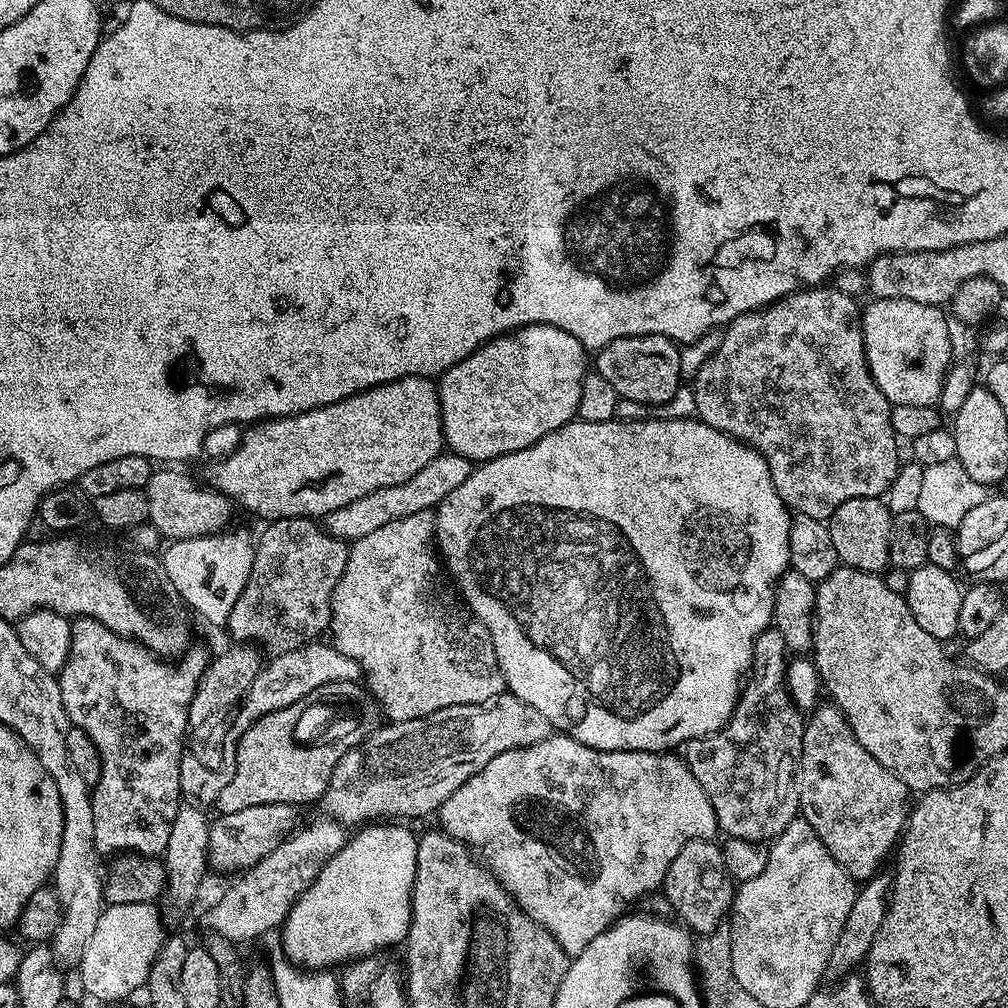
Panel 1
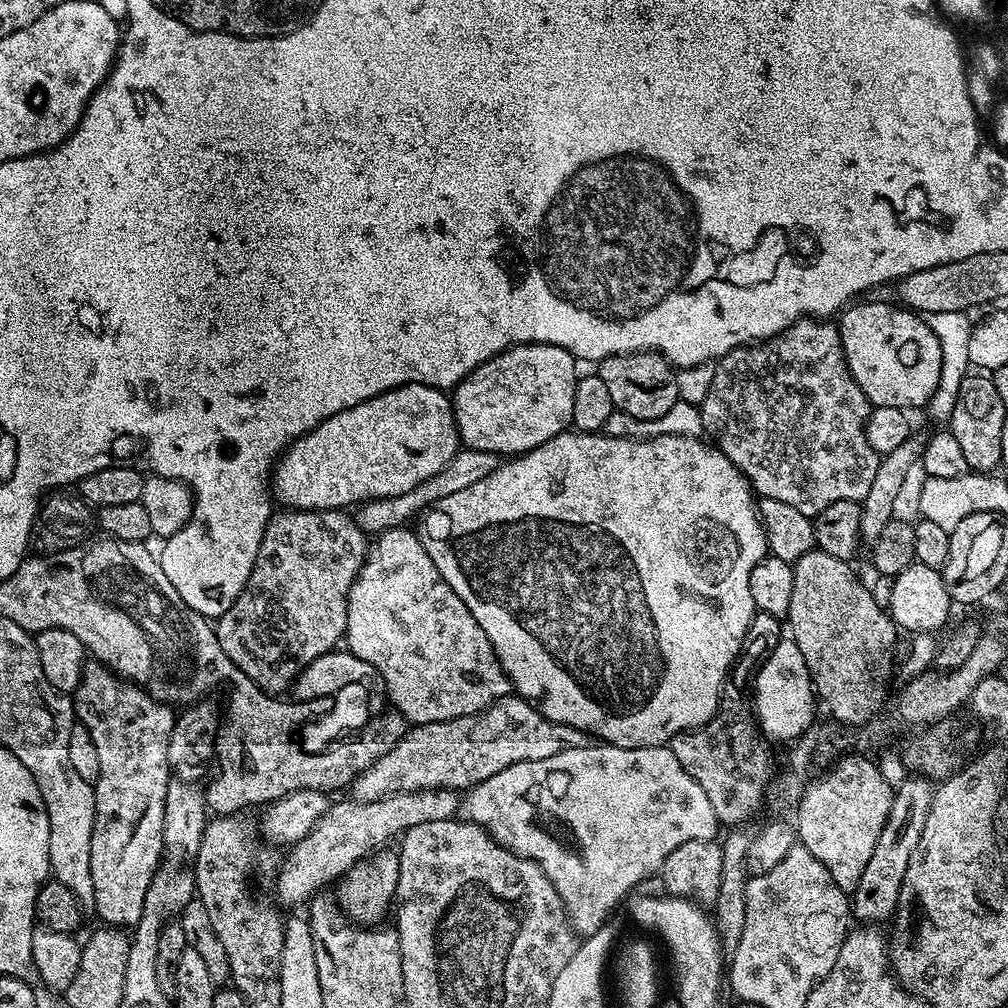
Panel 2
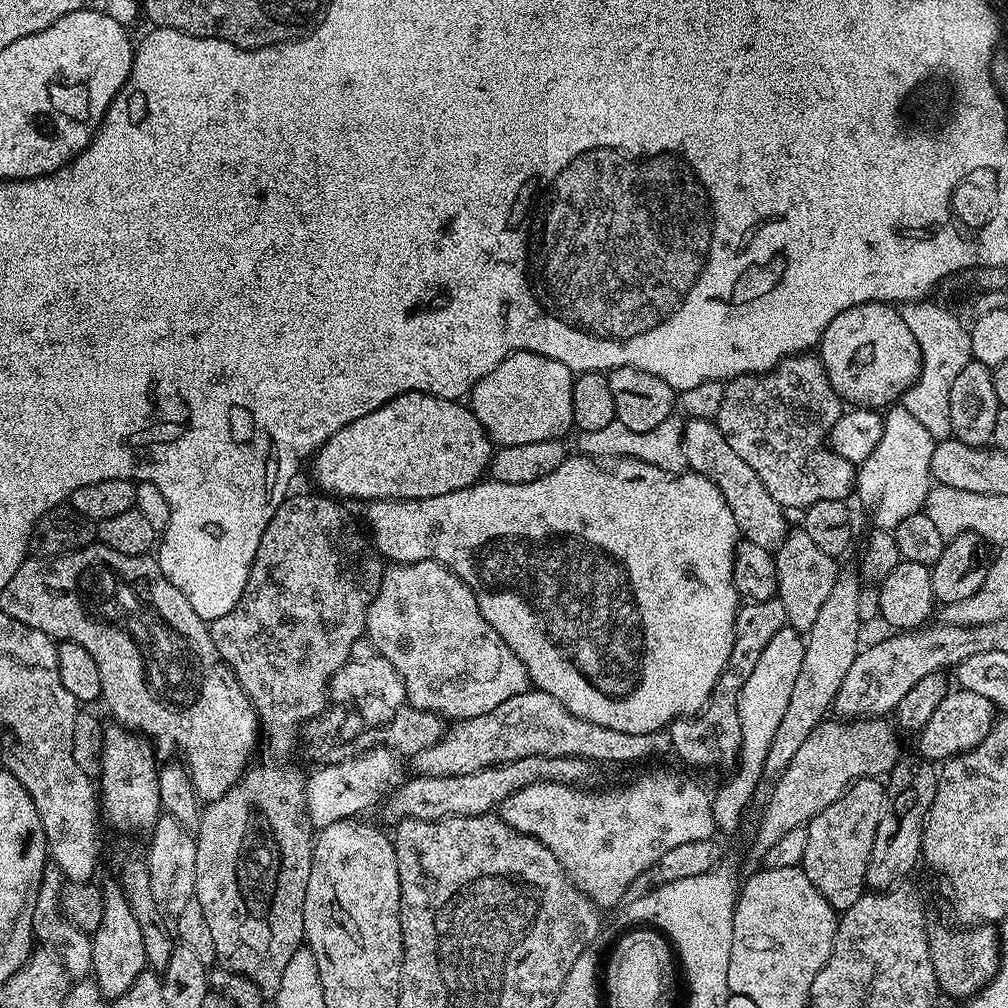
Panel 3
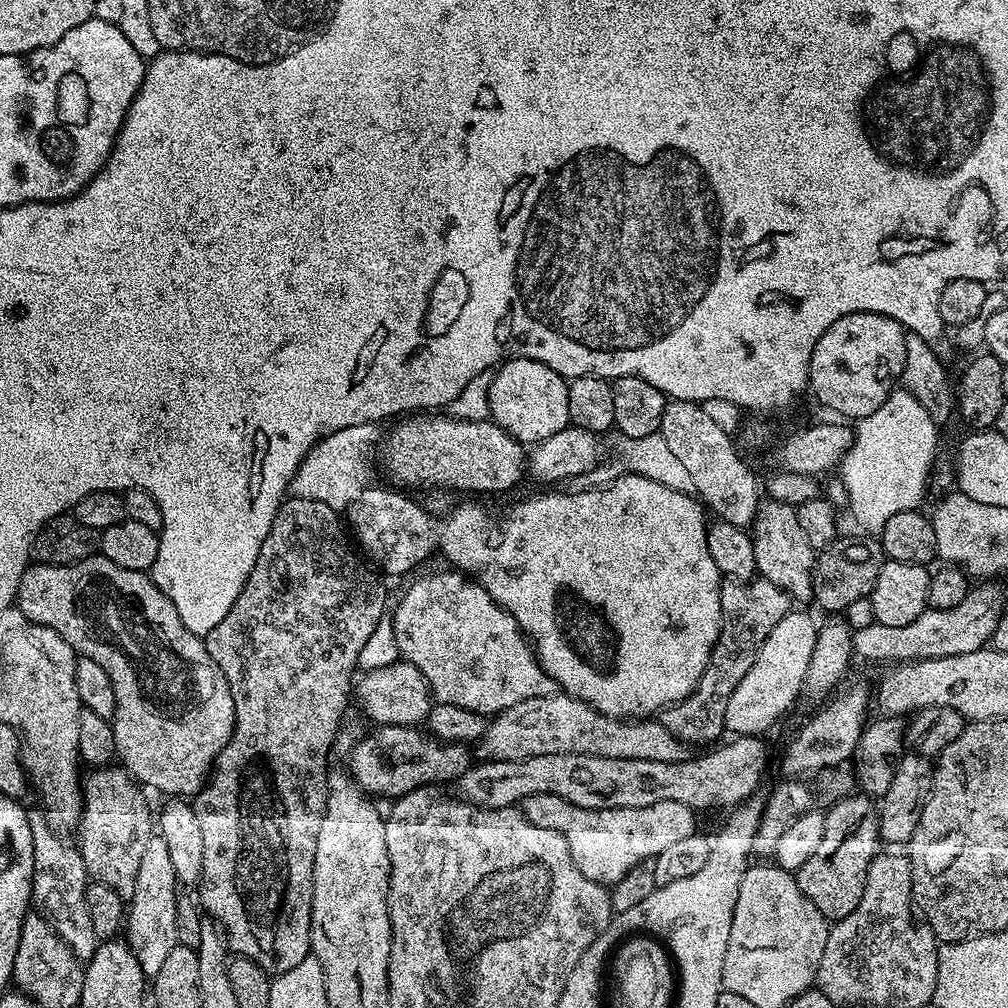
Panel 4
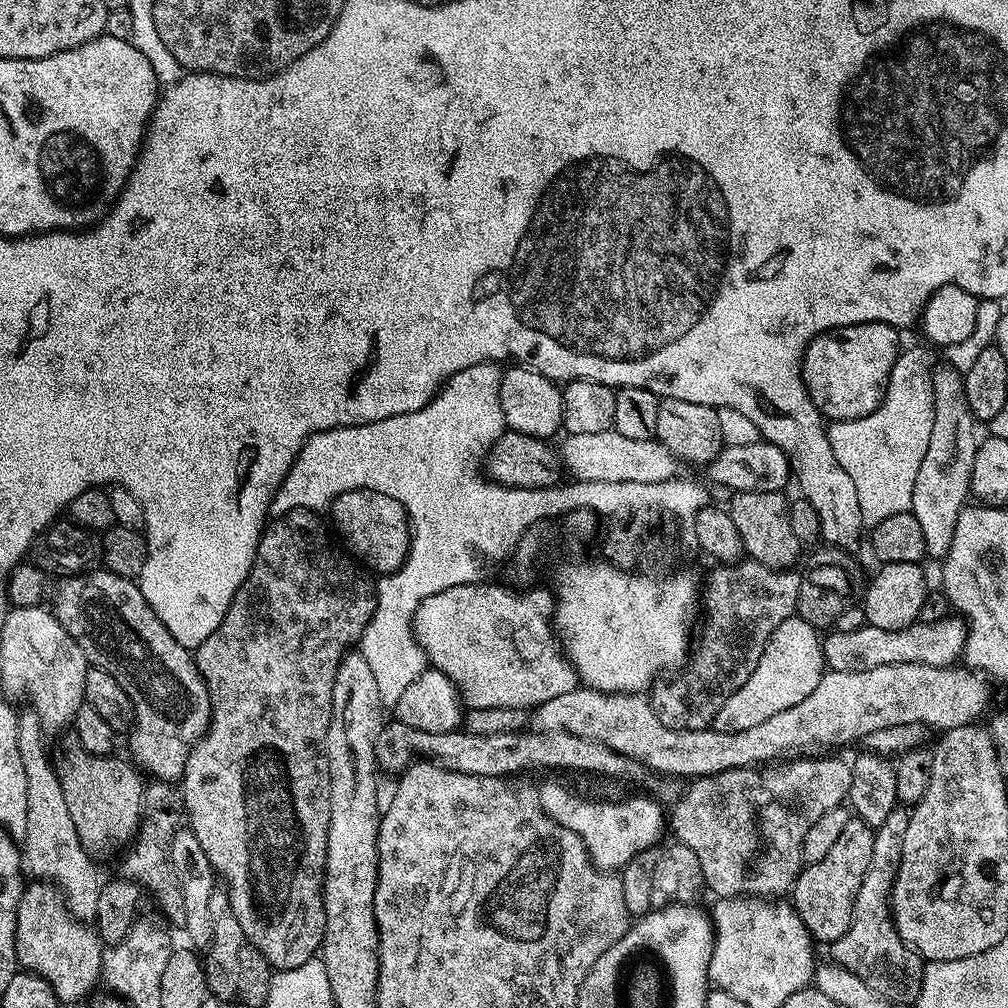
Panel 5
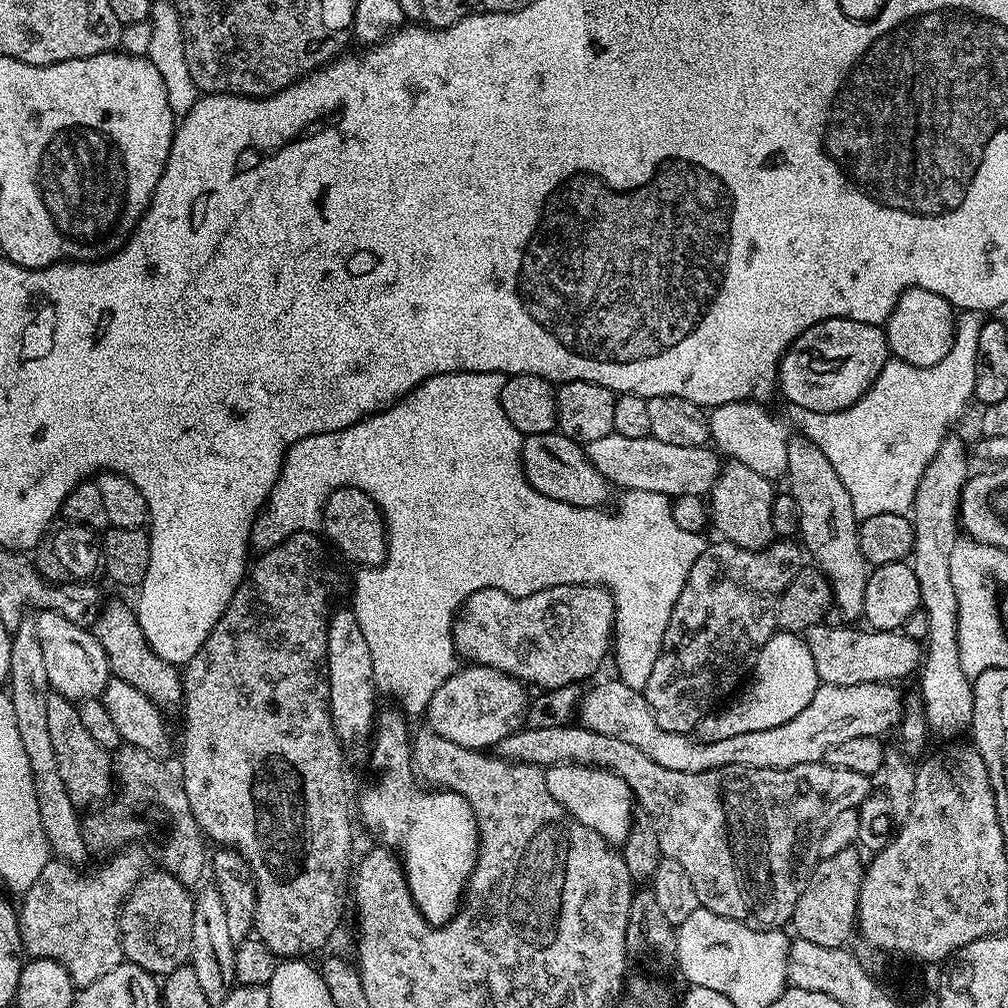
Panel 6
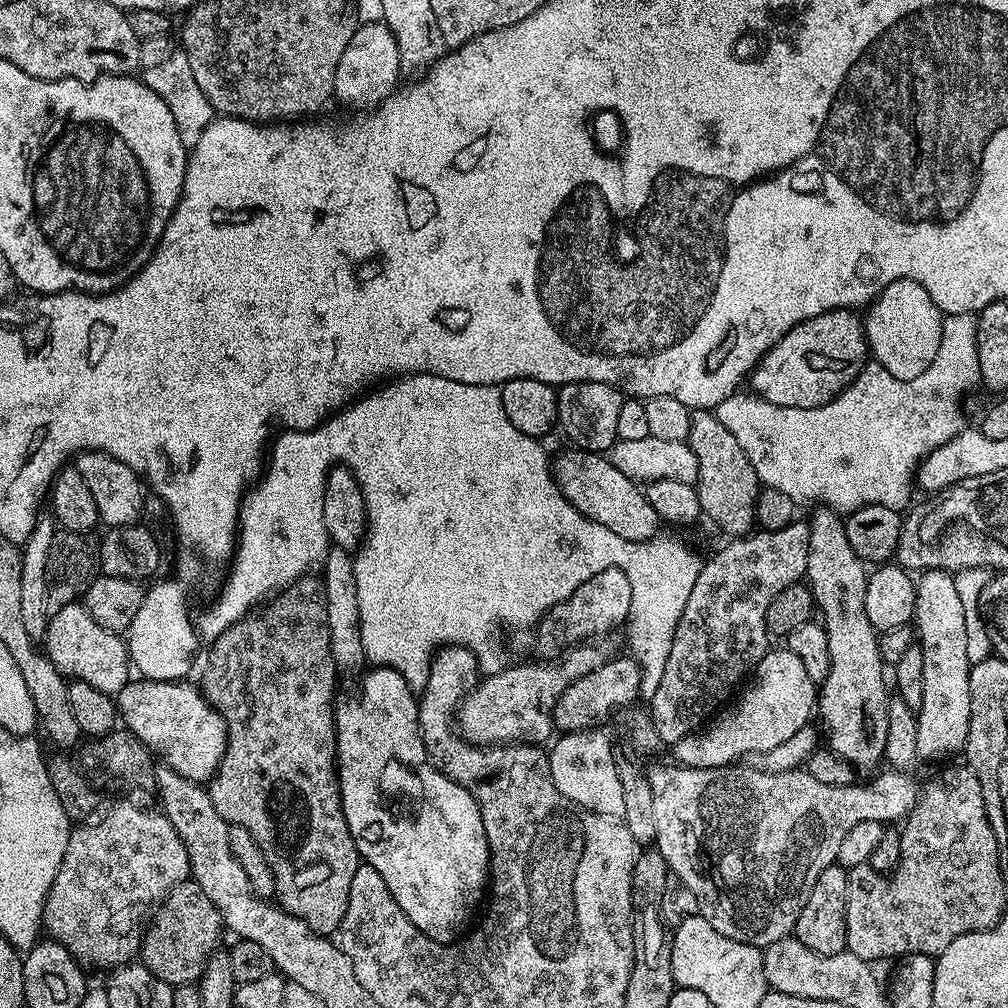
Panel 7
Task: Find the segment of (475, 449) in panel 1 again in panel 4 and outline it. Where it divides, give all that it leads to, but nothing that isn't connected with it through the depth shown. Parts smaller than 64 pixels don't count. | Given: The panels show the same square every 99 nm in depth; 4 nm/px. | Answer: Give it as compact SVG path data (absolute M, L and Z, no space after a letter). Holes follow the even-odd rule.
M521 356L509 358L495 369L492 385L488 387L488 414L493 424L503 432L508 432L515 440L525 446L541 444L550 434L558 434L558 430L569 427L570 398L568 397L568 380L558 374L550 366L542 362L534 362Z

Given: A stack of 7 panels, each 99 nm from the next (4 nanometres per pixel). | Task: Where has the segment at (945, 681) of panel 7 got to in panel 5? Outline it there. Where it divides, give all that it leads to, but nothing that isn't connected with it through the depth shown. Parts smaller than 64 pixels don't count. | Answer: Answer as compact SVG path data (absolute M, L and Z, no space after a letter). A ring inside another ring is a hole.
M951 365L935 367L932 373L932 397L934 421L926 455L918 468L911 495L910 510L918 519L926 543L926 554L942 558L953 541L954 526L958 514L966 506L970 496L971 472L979 446L976 438L976 419L966 399L963 373Z

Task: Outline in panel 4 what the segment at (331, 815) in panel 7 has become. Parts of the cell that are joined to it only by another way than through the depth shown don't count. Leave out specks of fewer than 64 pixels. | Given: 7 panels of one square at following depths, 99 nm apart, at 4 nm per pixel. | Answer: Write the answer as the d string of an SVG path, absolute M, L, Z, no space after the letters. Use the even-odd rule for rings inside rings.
M292 496L285 499L276 511L270 534L266 534L266 542L262 542L262 550L258 550L254 570L250 570L238 598L234 598L230 614L226 614L226 618L222 618L222 622L218 622L218 626L214 626L214 630L210 630L204 640L210 658L220 667L230 686L236 725L228 744L216 758L214 771L194 797L198 822L202 825L202 874L198 885L198 900L203 911L207 915L209 912L213 916L209 917L222 929L229 949L237 957L258 962L258 966L262 966L262 970L266 970L273 978L282 975L286 970L294 970L294 966L298 966L298 962L302 962L312 951L314 850L318 850L318 829L322 826L322 818L328 805L328 751L333 751L336 733L342 728L340 719L348 708L348 696L350 700L350 693L354 688L352 671L357 671L362 646L366 646L370 634L374 634L374 630L386 616L384 603L388 600L388 592L379 575L381 573L354 547L337 509L326 506L326 502L318 502L315 498Z

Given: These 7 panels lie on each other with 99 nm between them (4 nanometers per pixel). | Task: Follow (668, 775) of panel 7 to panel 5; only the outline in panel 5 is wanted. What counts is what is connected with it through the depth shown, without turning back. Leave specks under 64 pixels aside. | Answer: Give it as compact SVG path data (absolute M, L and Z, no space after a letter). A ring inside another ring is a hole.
M398 718L385 723L382 734L378 734L376 743L376 763L393 774L399 774L417 758L435 760L443 768L454 770L458 774L474 774L475 776L515 777L515 772L530 768L566 768L578 772L597 772L600 776L624 776L630 768L626 754L618 754L618 750L610 750L610 746L602 746L602 742L594 742L586 738L578 738L578 734L565 732L507 732L506 734L470 734L467 730L430 734L426 730L414 730L414 726L406 726ZM824 754L821 760L812 760L816 758L796 758L785 768L776 769L776 766L768 766L761 770L759 767L750 768L731 768L725 772L720 772L717 776L698 776L691 781L692 784L680 796L680 801L670 808L670 832L673 832L675 839L679 843L685 844L690 850L694 850L694 858L698 858L698 866L702 866L702 878L704 879L704 888L713 892L716 898L780 898L783 894L791 893L793 884L800 874L804 855L802 846L806 838L806 830L826 814L826 810L839 808L845 803L850 782L852 781L852 770L849 761L831 760L831 755Z

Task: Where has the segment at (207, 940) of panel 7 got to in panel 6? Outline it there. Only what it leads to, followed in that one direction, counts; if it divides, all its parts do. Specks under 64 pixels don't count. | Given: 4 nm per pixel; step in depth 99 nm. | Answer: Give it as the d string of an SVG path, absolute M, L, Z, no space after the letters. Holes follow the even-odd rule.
M163 870L147 873L124 900L120 910L120 941L125 959L129 963L142 966L144 970L158 978L185 967L192 959L195 905L196 901L190 888L183 885L178 878Z

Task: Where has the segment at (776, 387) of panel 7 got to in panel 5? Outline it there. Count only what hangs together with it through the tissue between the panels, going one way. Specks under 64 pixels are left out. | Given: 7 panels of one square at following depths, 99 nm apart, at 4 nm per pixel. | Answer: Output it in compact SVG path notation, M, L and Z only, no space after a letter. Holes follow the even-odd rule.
M866 322L855 324L845 328L834 328L830 332L824 332L821 336L815 336L808 343L808 349L804 352L804 365L800 371L804 377L804 385L821 416L829 421L857 420L866 414L870 414L884 397L884 387L892 373L892 367L898 353L901 351L901 333L890 327L889 324L878 322Z

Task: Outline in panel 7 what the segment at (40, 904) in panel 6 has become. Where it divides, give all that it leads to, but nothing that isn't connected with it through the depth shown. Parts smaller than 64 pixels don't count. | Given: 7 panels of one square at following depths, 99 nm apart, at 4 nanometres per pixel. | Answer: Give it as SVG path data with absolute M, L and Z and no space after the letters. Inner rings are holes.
M120 800L97 824L93 822L84 822L79 826L73 827L70 838L66 842L66 854L62 858L62 866L58 866L58 874L48 891L48 897L44 903L44 917L42 919L42 928L51 939L57 940L81 966L92 968L108 968L115 970L122 964L131 964L141 955L142 929L140 930L140 920L144 920L153 915L154 909L167 897L169 891L177 888L179 884L185 883L189 879L192 867L186 846L174 830L174 826L168 821L163 811L156 810L151 812L148 808L143 808L140 804L135 804L132 800Z

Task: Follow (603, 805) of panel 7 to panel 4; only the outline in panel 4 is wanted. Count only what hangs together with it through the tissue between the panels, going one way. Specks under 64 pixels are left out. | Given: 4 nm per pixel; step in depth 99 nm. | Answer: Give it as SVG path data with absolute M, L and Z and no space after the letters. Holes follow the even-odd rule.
M534 794L522 802L522 811L534 826L558 830L558 834L566 838L578 870L582 870L586 878L605 886L616 885L638 862L653 859L697 831L697 813L674 800L662 800L641 808L592 810L574 806L554 794Z

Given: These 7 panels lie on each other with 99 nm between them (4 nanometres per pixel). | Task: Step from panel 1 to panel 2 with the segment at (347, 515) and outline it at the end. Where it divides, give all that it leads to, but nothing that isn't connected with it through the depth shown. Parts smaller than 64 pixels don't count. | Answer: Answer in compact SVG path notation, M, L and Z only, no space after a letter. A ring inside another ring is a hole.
M461 447L454 459L438 474L434 474L434 478L422 482L422 486L414 486L414 490L406 490L406 494L398 494L390 498L365 500L355 509L356 524L365 534L379 534L391 528L405 527L409 522L415 521L429 504L438 502L449 494L458 494L458 490L466 490L466 486L474 486L474 482L482 482L482 478L486 478L486 474L499 468L501 463L501 457L495 456L493 452Z

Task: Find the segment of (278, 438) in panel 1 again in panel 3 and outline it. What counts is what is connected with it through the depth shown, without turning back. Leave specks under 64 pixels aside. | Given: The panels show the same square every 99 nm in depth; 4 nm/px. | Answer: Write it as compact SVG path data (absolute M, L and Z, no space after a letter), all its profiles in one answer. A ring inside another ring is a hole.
M401 392L393 400L386 401L378 410L374 410L370 414L362 414L362 418L358 418L354 422L342 426L342 430L338 430L338 434L334 434L320 447L320 451L315 453L314 456L314 461L316 460L316 484L320 487L317 489L321 493L331 494L336 498L349 496L352 500L364 500L363 502L438 498L439 496L450 494L454 490L470 488L473 484L477 483L485 475L486 469L489 467L492 459L493 451L494 445L489 440L488 433L484 431L484 428L478 422L478 418L473 414L471 407L467 403L460 400L443 400L437 396L431 396L429 392Z

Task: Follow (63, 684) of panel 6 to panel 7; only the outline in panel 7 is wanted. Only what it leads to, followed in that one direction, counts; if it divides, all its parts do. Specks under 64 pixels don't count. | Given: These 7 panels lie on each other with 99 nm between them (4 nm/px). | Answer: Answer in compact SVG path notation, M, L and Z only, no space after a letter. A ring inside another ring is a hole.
M64 602L61 605L57 612L55 609L51 613L48 622L47 657L69 681L90 682L94 690L102 690L107 696L115 697L130 679L127 643L117 633L98 626L83 603Z

